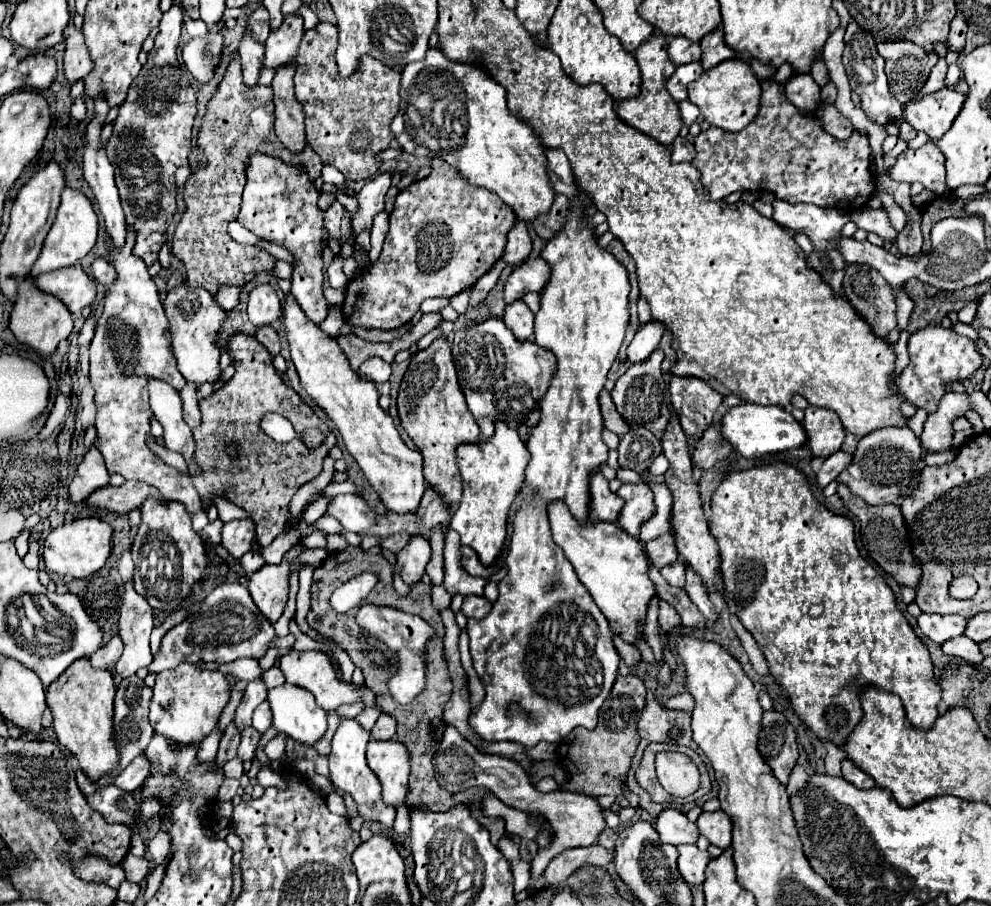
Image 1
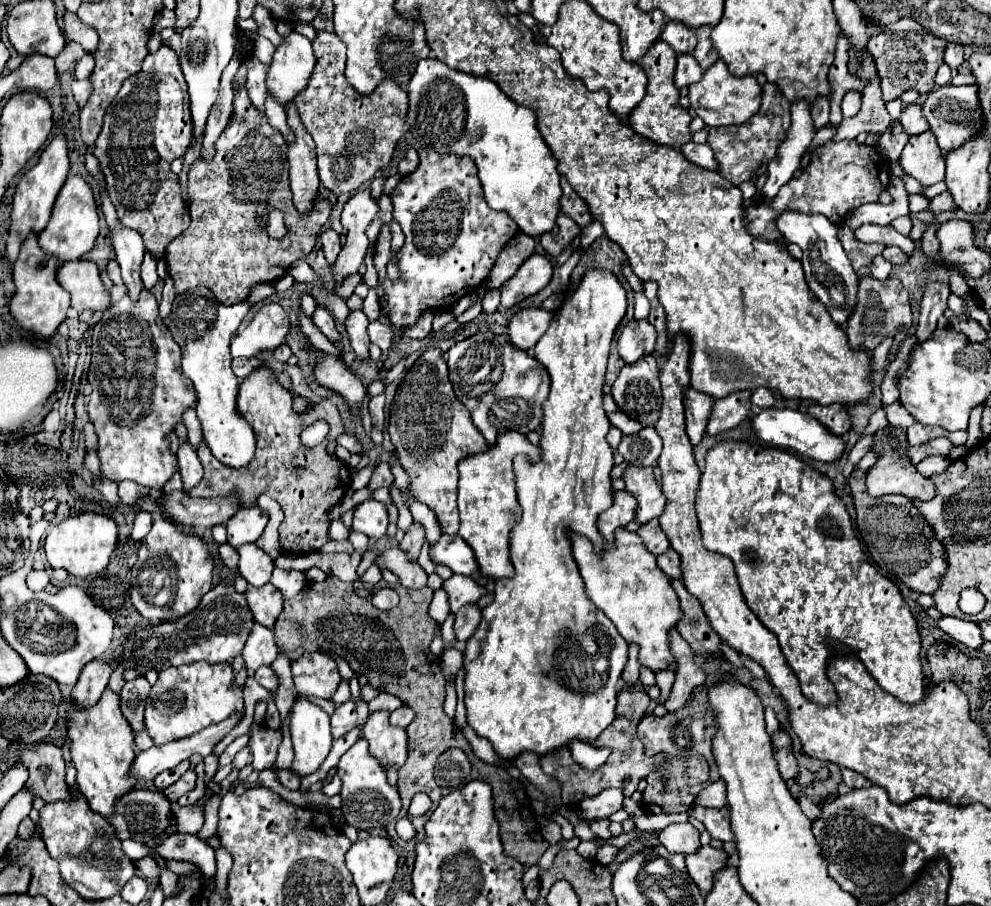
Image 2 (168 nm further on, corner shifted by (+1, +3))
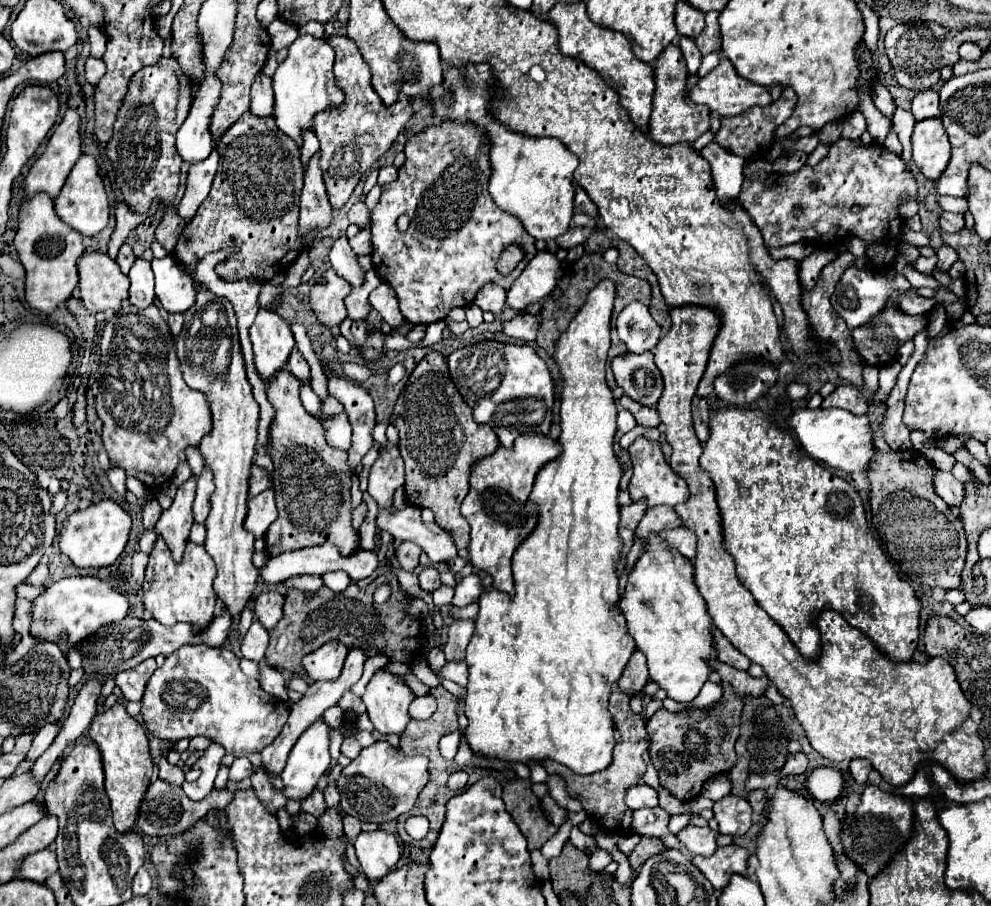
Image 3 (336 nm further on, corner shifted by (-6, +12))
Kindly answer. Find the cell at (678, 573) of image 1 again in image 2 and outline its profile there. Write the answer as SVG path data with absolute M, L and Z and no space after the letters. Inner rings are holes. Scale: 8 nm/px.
M668 549L664 555L660 555L660 557L658 557L658 567L660 567L670 579L682 579L680 555L676 555L676 551Z

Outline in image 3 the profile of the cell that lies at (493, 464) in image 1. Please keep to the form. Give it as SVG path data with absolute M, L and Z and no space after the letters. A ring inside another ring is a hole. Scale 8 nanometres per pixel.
M525 436L525 438L517 438L515 446L509 448L497 448L497 452L493 456L483 458L481 462L477 462L473 466L471 472L471 488L469 494L465 496L463 504L461 504L461 514L465 516L465 520L471 526L471 544L469 544L469 562L487 572L493 578L493 588L495 590L503 590L507 594L513 594L513 574L511 574L511 556L517 550L519 542L523 542L523 538L527 538L527 534L531 534L531 528L535 528L537 516L527 516L527 500L535 482L537 472L551 460L555 460L559 454L563 452L559 440L553 440L549 436Z

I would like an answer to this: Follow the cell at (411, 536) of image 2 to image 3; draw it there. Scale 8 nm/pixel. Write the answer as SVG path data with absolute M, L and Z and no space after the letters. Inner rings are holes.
M403 542L397 552L395 552L399 566L407 572L413 572L419 566L419 556L421 556L421 548L415 546L413 542Z

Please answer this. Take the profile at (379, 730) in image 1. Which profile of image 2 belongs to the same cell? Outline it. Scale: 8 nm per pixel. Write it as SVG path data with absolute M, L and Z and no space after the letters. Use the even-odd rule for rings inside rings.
M402 705L402 707L398 707L396 711L390 713L390 723L396 725L396 727L408 727L412 719L414 719L414 711L406 705Z

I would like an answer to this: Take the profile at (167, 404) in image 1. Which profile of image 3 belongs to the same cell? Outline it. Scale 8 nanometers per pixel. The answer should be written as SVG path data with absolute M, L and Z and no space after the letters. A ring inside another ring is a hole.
M191 476L183 486L179 486L173 504L163 510L159 522L155 524L157 536L165 538L165 544L171 550L175 562L181 562L183 550L189 540L189 530L193 526L193 506L195 500L195 478Z

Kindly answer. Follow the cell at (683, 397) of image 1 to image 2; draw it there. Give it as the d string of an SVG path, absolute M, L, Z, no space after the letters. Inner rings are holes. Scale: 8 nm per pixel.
M686 387L686 391L684 391L686 433L688 433L692 445L698 445L702 435L706 433L706 425L708 425L710 413L712 413L712 405L714 405L712 395L706 395L702 391Z

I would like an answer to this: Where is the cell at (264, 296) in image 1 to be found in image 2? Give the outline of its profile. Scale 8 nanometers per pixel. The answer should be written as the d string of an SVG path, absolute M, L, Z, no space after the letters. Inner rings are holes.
M264 303L238 337L232 339L230 353L234 357L252 357L264 349L276 349L288 333L286 311L278 303Z

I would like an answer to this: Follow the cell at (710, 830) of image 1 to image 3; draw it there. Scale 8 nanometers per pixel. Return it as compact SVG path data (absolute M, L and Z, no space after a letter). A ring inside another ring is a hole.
M725 796L713 806L715 820L719 822L719 834L743 836L751 828L751 804L741 796Z

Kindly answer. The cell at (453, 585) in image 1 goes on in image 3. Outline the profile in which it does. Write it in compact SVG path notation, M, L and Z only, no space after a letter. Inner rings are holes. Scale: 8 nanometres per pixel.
M471 574L471 576L467 576L463 582L459 582L459 584L455 586L453 604L455 604L455 606L469 606L469 604L473 604L473 602L479 600L481 592L483 592L483 586L481 586L479 576Z

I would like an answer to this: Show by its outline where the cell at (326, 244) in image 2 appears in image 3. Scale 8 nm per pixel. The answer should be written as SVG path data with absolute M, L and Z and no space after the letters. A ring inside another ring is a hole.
M347 238L335 240L335 244L331 248L331 254L329 254L329 260L331 260L333 270L341 278L345 278L351 286L361 286L365 282L365 270L359 266L357 256L351 250Z

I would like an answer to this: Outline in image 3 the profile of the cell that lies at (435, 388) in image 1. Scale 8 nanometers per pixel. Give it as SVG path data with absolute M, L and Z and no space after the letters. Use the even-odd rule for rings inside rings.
M429 352L413 370L409 376L403 392L399 394L399 400L395 404L395 410L391 414L391 424L399 428L399 450L405 460L405 502L409 506L417 508L431 508L435 512L435 522L455 538L457 548L467 548L469 544L469 524L461 516L459 506L463 498L469 492L469 476L471 476L471 466L485 458L491 456L499 448L497 434L493 432L491 426L487 424L477 424L473 420L471 408L463 402L461 394L457 392L455 384L449 378L447 362L445 356L439 352Z

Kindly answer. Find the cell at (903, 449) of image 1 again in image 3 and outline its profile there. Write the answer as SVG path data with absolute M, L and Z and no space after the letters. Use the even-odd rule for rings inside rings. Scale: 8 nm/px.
M937 470L937 474L935 474L935 492L937 492L949 506L959 506L959 502L963 502L963 498L965 498L963 484L961 484L959 480L955 480L953 474L941 472L941 470Z

